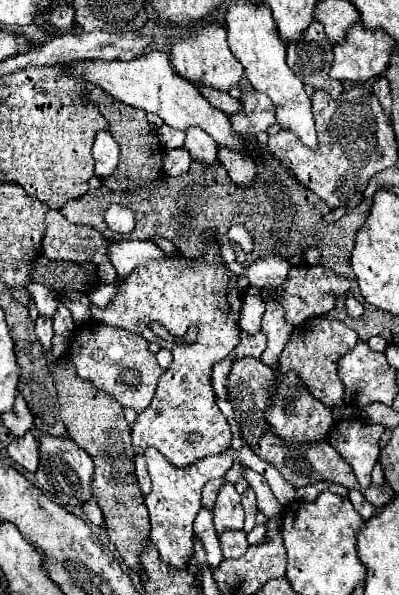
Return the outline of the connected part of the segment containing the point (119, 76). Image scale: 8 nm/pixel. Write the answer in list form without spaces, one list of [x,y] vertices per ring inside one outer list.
[[[151,51],[143,57],[137,57],[133,61],[101,61],[101,59],[91,59],[91,61],[75,61],[67,63],[69,73],[85,79],[87,83],[93,83],[101,87],[107,95],[111,95],[117,101],[123,101],[125,105],[143,109],[147,113],[157,113],[167,125],[173,129],[189,129],[193,125],[201,127],[207,131],[219,145],[227,147],[245,147],[243,139],[233,131],[227,115],[223,111],[217,111],[209,101],[193,87],[189,81],[181,79],[169,65],[169,55],[163,51]]]

